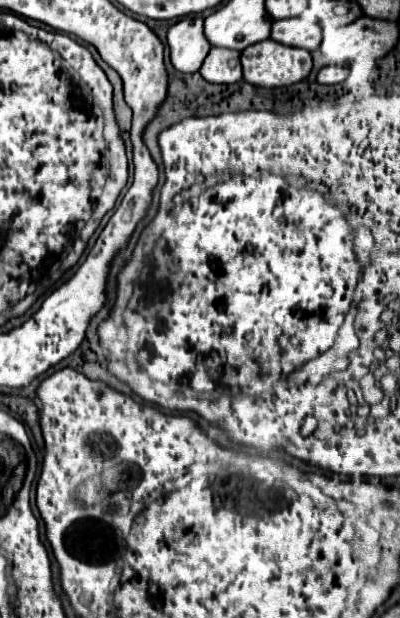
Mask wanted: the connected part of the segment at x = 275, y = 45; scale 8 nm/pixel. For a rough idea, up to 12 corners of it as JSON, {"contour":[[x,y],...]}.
{"contour":[[275,40],[241,52],[243,80],[281,88],[305,80],[311,54]]}

